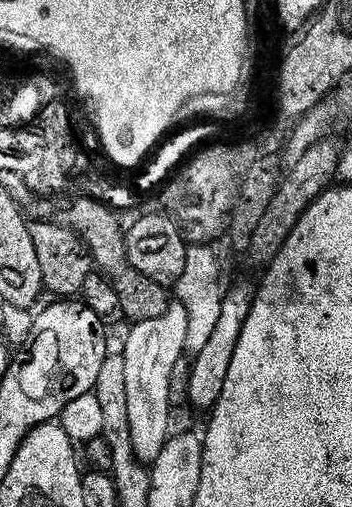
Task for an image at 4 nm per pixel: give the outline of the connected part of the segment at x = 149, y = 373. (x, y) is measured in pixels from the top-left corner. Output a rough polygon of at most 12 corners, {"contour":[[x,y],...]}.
{"contour":[[188,311],[137,322],[121,350],[135,459],[172,436],[168,383]]}

